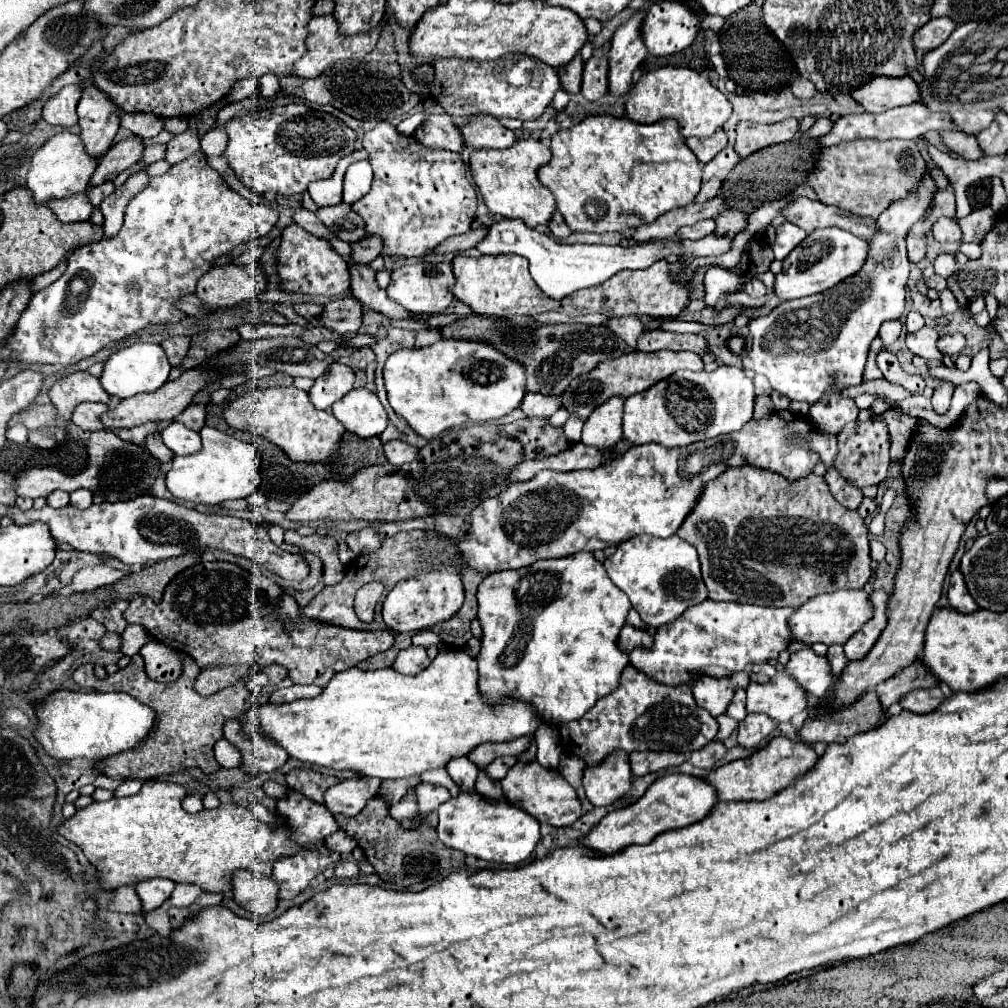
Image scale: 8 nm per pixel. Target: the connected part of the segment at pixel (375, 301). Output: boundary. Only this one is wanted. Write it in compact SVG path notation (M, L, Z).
M355 266L351 270L351 290L361 300L363 306L373 308L375 312L387 316L389 320L411 320L411 312L403 310L397 302L387 298L387 292L377 286L375 272L369 266Z

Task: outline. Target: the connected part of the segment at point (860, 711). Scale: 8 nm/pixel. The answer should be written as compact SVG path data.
M869 690L853 706L837 710L837 712L831 712L831 714L827 714L827 712L819 714L819 710L815 706L809 706L809 718L805 720L805 726L799 732L799 738L805 740L805 742L809 742L809 744L813 744L813 742L825 742L825 744L837 742L837 744L845 744L855 734L863 734L863 732L875 730L877 726L883 724L885 718L887 718L887 714L883 712L883 706L881 706L875 690Z

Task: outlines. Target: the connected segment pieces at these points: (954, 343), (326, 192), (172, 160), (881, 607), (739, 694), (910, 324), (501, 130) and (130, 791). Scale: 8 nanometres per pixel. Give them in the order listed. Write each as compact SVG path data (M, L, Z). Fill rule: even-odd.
M945 336L945 338L941 338L941 340L937 342L937 346L939 346L939 350L943 350L945 354L955 356L957 352L961 352L961 350L965 348L965 340L959 338L959 336Z
M357 150L349 156L345 156L339 164L337 164L337 170L333 174L333 178L327 178L323 182L313 182L309 186L309 194L311 198L315 200L317 206L327 206L327 204L339 204L341 202L341 194L343 194L343 178L345 178L345 172L347 168L361 160L361 158L367 158L367 152L365 150Z
M191 118L189 120L189 128L179 134L179 136L173 136L169 142L167 142L167 152L165 152L165 160L169 164L177 164L181 160L185 160L187 156L191 156L193 152L199 150L199 144L197 144L197 134L195 134L195 128L197 128L197 122L201 118Z
M871 592L871 602L875 606L875 616L871 622L867 622L857 634L853 634L847 644L843 646L847 660L861 660L867 656L871 646L877 642L881 630L885 628L885 604L887 604L887 594L885 592Z
M737 690L729 708L727 708L727 716L731 716L733 720L741 722L745 716L747 716L747 710L745 710L745 690Z
M911 311L906 318L906 329L908 332L915 332L925 326L924 318L919 312Z
M495 118L471 120L459 132L465 134L465 142L471 148L509 148L517 140L515 132L501 126Z
M131 778L131 780L125 780L117 790L115 790L115 796L133 796L141 790L143 786L143 780L137 780L137 778Z

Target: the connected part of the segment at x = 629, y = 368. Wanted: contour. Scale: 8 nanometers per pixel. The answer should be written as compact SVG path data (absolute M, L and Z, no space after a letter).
M657 350L657 352L629 352L619 358L599 362L595 370L575 378L571 386L563 392L563 408L571 412L571 416L581 416L587 418L599 404L603 404L611 396L633 396L637 392L647 390L649 386L657 384L659 380L665 380L667 376L679 372L679 370L703 370L703 358L693 352L671 352L671 350Z

